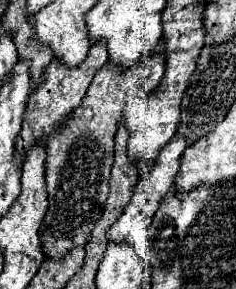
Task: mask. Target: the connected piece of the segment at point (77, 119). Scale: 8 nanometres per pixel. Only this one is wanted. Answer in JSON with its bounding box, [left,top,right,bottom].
[40,42,165,258]

